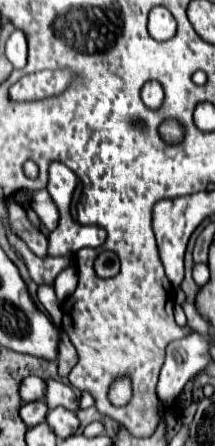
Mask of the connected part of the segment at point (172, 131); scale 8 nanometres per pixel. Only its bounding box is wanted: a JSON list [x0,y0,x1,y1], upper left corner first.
[159,119,185,145]

